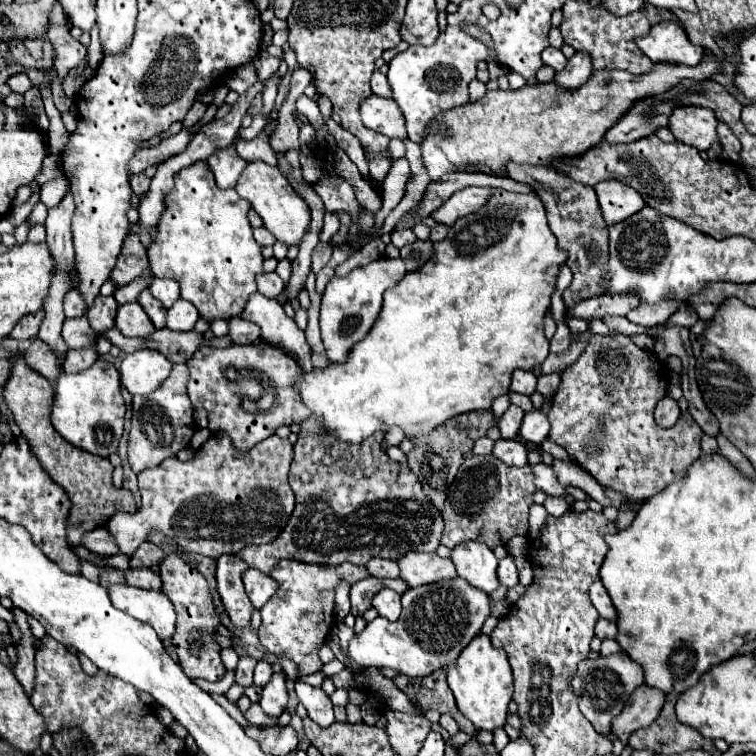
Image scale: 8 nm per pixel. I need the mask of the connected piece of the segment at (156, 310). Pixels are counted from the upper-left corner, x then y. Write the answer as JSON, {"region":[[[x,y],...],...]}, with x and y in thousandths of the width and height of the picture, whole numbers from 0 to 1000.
{"region":[[[192,382],[192,385],[187,388],[187,393],[184,393],[184,403],[187,403],[189,411],[197,417],[197,422],[200,422],[202,430],[205,430],[205,435],[216,435],[216,433],[218,433],[221,409],[218,409],[208,396],[202,396],[194,382]]]}

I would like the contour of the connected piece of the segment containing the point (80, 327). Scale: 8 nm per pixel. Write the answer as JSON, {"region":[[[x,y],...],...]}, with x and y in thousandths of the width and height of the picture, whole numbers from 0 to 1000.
{"region":[[[102,419],[102,422],[89,422],[83,427],[83,448],[94,462],[123,462],[126,464],[126,451],[128,443],[123,440],[115,419]]]}

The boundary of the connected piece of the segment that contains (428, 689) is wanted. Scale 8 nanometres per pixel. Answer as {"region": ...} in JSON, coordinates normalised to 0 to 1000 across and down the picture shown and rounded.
{"region":[[[578,885],[575,890],[565,896],[536,896],[528,893],[522,898],[522,906],[541,922],[549,925],[560,938],[575,938],[581,943],[594,943],[604,959],[607,967],[615,967],[618,972],[628,975],[634,967],[623,959],[623,954],[607,943],[602,933],[602,922],[591,906],[589,885]]]}

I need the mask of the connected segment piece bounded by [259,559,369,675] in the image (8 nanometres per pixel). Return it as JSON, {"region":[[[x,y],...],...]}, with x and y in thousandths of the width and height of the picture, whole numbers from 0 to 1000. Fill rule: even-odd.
{"region":[[[390,739],[369,742],[358,755],[358,763],[369,771],[369,779],[345,803],[345,829],[343,829],[345,853],[366,869],[380,869],[390,874],[401,893],[419,890],[422,882],[427,880],[419,861],[430,851],[430,843],[435,840],[435,832],[443,819],[440,816],[443,774],[451,766],[467,774],[485,761],[488,758],[483,750],[464,747],[464,745],[454,745],[438,753],[430,747],[411,747],[411,745],[398,745]]]}

